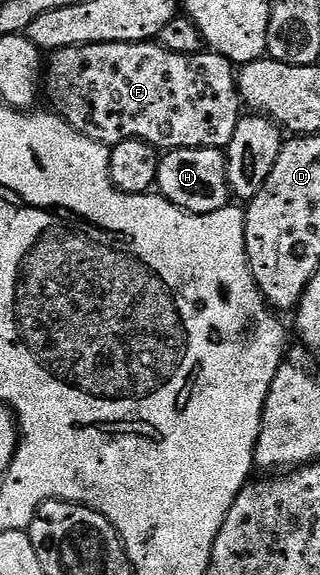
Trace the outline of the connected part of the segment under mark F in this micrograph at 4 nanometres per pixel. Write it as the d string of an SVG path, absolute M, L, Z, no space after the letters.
M142 40L139 44L132 42L100 42L88 46L68 46L57 48L55 52L49 53L44 64L44 96L50 99L49 107L53 109L62 119L68 121L80 134L84 134L100 143L113 146L125 140L143 140L159 150L171 148L221 148L227 149L232 142L232 136L236 133L236 126L244 112L241 96L238 94L238 78L235 65L228 58L224 58L213 50L203 50L196 54L176 54L168 50L164 45Z

